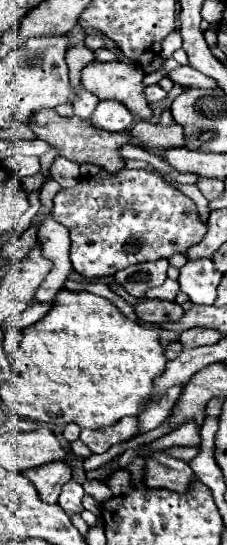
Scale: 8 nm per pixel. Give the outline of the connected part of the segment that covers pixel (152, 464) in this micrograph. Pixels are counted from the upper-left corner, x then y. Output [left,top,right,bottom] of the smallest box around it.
[146,452,196,492]

